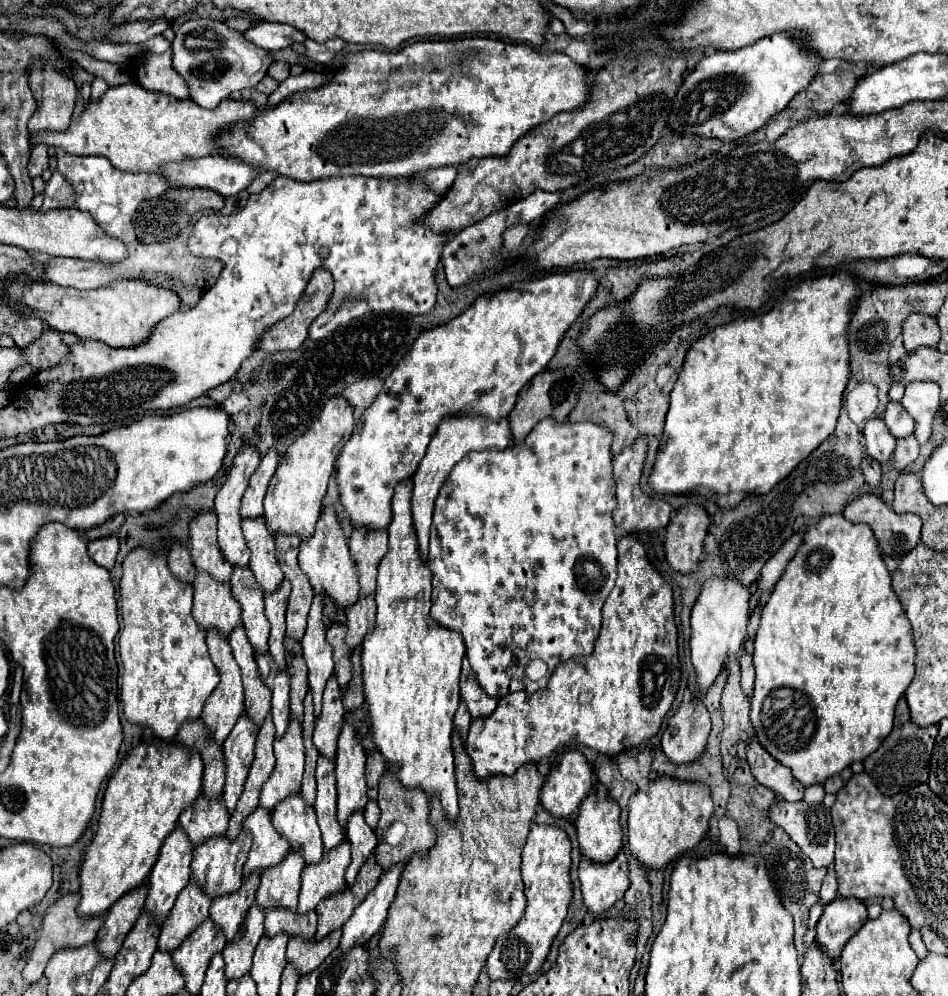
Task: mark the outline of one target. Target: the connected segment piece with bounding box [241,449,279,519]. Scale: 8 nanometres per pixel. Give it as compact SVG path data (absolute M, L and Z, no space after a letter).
M271 449L261 459L259 469L251 475L249 487L247 487L243 501L241 501L241 517L243 519L257 519L257 517L263 515L263 499L265 499L269 481L275 475L277 465L279 465L279 455L277 455L275 449Z

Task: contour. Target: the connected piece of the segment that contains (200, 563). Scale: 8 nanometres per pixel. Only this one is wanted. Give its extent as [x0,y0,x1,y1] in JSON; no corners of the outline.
[191,511,233,583]

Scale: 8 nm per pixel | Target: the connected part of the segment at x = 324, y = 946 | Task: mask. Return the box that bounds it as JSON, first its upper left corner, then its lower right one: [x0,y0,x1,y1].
[287,931,341,977]

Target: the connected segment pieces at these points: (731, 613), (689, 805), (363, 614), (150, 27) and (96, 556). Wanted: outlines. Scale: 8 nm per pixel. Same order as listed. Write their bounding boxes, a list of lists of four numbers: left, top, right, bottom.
[[691,579,749,699],[629,779,713,873],[345,597,375,649],[109,19,171,43],[89,535,119,569]]

